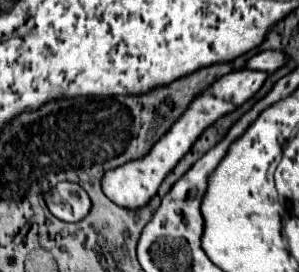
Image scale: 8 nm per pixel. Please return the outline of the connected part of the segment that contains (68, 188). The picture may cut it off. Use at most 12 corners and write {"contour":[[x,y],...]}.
{"contour":[[75,182],[45,192],[47,210],[63,220],[87,216],[91,200]]}

